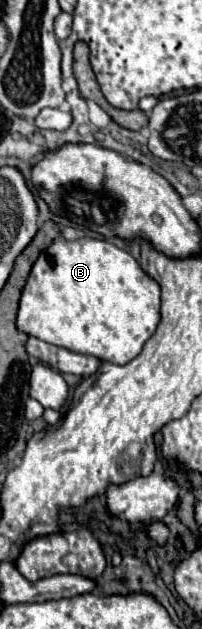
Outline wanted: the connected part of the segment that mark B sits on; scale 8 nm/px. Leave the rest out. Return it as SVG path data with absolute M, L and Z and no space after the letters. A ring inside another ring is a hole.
M64 238L54 240L34 262L22 290L16 316L18 330L28 336L114 364L126 364L136 358L144 342L154 334L158 322L160 286L140 268L132 254L98 238L80 238L74 242L68 242Z

